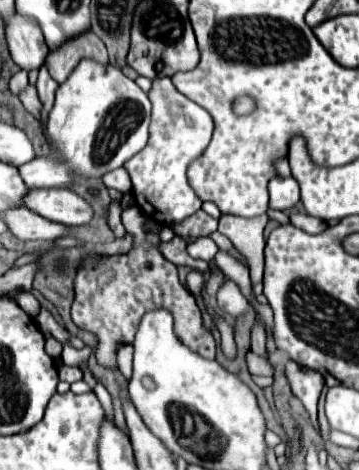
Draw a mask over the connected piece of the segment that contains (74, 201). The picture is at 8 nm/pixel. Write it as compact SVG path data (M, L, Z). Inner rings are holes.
M29 189L23 197L23 205L53 223L67 227L85 225L93 217L93 209L71 189Z

